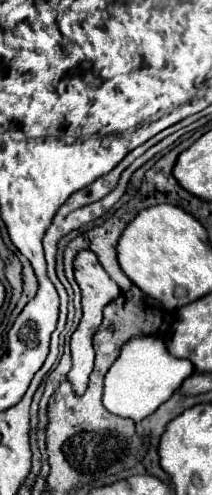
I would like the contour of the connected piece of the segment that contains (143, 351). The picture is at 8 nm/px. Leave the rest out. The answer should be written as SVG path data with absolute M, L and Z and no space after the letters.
M136 337L120 351L120 357L112 363L104 381L104 407L114 415L128 417L140 423L144 417L152 415L170 395L180 387L180 383L194 373L188 359L178 359L168 355L166 345L158 337Z

